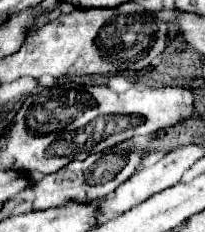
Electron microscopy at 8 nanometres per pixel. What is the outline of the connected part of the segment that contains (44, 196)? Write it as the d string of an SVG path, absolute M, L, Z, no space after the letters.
M125 141L125 143L121 143L121 145L115 147L113 153L117 153L117 157L123 157L123 169L121 169L113 179L109 179L109 181L105 181L105 183L97 183L97 181L93 179L95 167L97 167L97 161L101 159L101 155L89 155L85 161L73 161L73 163L69 163L67 167L59 169L57 173L51 173L51 175L45 175L45 177L33 181L33 183L31 183L31 189L35 191L35 201L33 201L31 207L39 211L39 209L61 207L61 205L65 205L65 203L69 203L69 201L85 203L85 205L97 205L97 201L101 201L103 197L107 197L109 193L113 193L113 191L117 189L117 185L121 185L123 181L127 181L127 179L133 175L135 167L139 165L139 161L141 161L141 157L143 157L143 151L135 151L135 153L131 153L131 155L127 155L129 145L131 145L131 143Z

